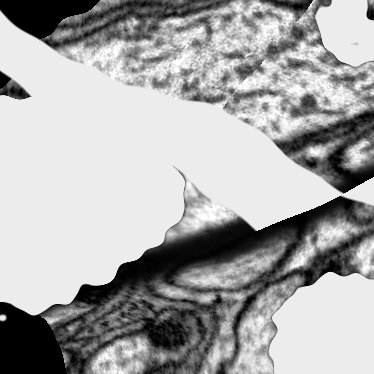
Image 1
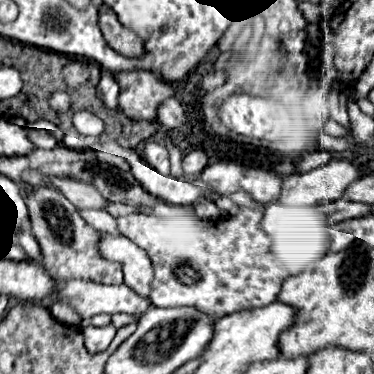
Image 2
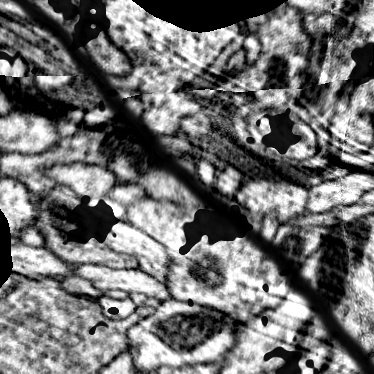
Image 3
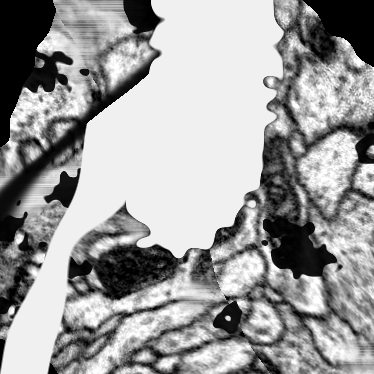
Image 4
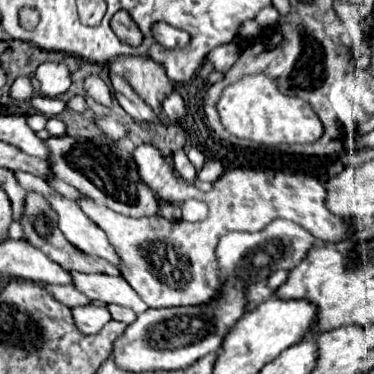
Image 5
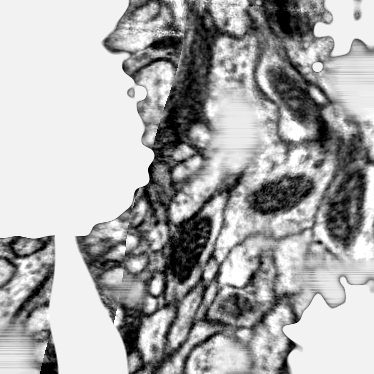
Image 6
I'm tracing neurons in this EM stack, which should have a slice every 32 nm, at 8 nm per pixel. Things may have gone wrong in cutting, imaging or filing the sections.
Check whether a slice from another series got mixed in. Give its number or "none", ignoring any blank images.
1

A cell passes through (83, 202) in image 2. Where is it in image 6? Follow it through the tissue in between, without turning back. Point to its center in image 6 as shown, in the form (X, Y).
(180, 328)

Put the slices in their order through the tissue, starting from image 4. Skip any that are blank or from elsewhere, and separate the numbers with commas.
4, 5, 6, 3, 2

